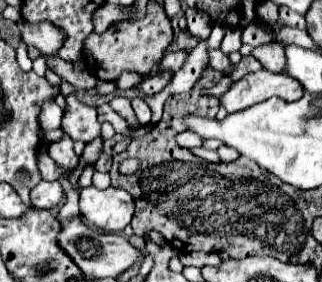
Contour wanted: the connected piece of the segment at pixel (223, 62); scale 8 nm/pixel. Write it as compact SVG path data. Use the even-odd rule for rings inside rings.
M211 50L211 56L213 56L213 62L211 62L211 68L219 70L219 72L223 72L223 74L231 70L229 66L233 66L233 64L231 64L231 60L229 60L227 56L223 56L223 52L219 52L219 50Z

